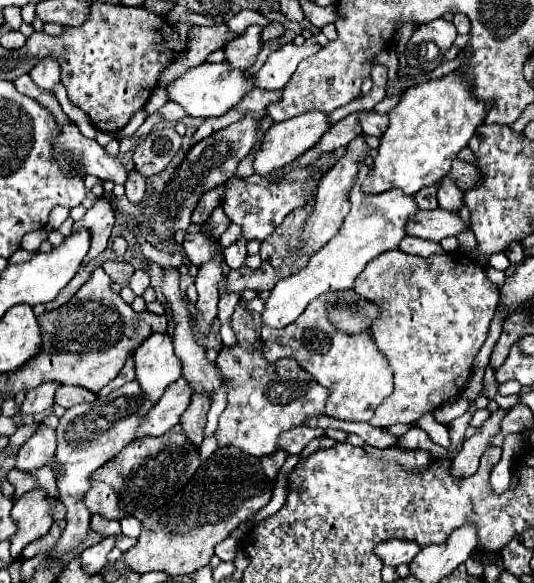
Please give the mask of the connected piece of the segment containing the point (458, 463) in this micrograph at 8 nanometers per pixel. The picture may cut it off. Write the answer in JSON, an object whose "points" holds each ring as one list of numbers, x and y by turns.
{"points":[[497,409,491,413,491,417,477,429,477,433,473,437,469,437,461,451,453,457,453,467,451,467,451,473,455,477,469,477,477,471,479,467,479,459,485,451,485,447,489,447,491,439,499,433,501,429,501,419,507,415,507,409]]}

